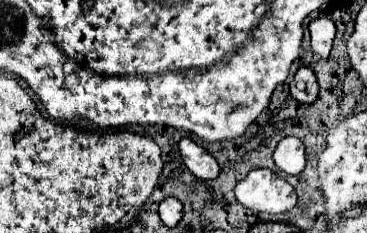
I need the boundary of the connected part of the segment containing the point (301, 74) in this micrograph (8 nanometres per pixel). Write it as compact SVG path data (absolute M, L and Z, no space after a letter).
M304 66L296 72L294 80L290 82L290 94L300 104L312 104L318 98L318 82L312 68Z

